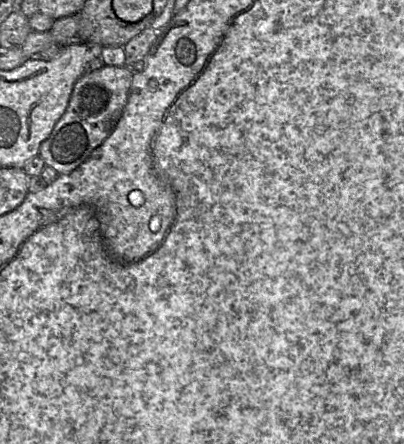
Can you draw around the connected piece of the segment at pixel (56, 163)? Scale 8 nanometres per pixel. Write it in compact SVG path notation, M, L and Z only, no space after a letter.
M107 66L85 72L74 84L68 106L51 135L40 144L39 156L59 174L68 174L82 164L109 137L122 116L134 71L125 66Z

